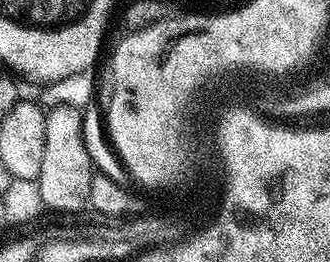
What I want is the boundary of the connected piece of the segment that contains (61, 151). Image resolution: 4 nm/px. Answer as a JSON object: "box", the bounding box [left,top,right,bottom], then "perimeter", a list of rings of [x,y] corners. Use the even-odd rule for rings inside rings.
{"box":[38,104,93,212],"perimeter":[[[57,104],[46,109],[45,158],[41,158],[41,174],[38,179],[44,209],[75,212],[91,196],[93,167],[83,141],[82,118],[82,111],[73,106]]]}

